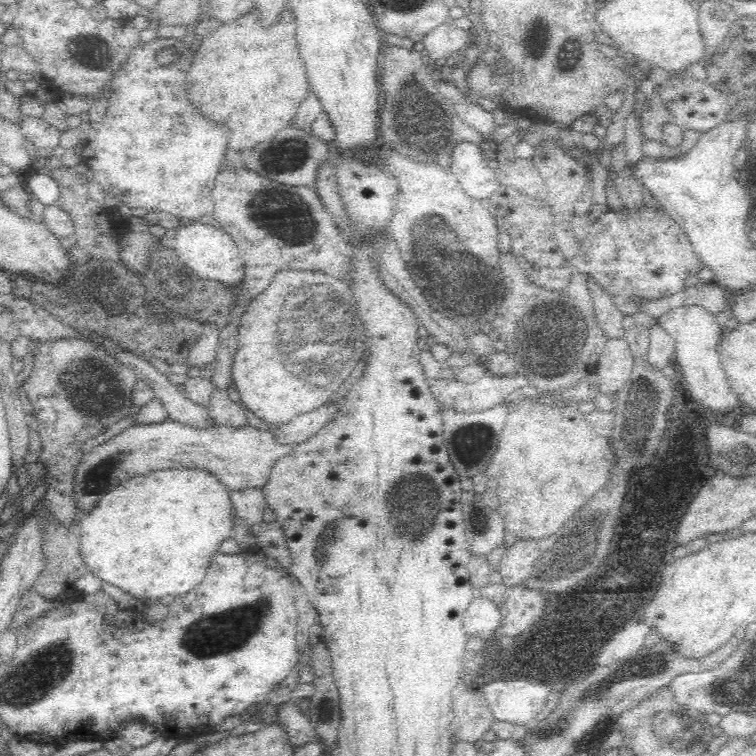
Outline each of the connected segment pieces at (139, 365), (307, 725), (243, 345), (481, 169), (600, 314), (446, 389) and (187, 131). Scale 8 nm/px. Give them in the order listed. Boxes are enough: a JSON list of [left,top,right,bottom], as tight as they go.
[[117,351,219,430],[278,703,321,748],[234,324,339,424],[452,140,496,200],[587,280,626,340],[429,371,529,414],[81,37,226,218]]

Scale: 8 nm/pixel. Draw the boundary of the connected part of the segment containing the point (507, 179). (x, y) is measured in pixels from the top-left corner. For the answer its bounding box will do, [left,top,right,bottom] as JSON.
[494,158,540,196]

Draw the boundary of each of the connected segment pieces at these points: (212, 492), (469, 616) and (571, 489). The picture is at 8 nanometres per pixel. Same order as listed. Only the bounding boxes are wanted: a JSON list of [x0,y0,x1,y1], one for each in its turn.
[[75,468,242,601],[463,598,501,640],[483,398,612,538]]

